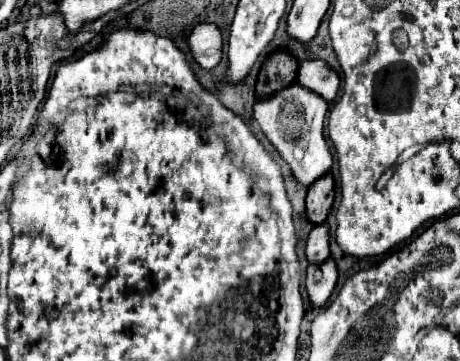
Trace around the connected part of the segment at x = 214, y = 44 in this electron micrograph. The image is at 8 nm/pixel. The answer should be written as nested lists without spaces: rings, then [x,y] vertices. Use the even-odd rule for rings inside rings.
[[[214,24],[194,26],[186,38],[186,44],[194,62],[204,70],[212,70],[222,58],[222,34]]]

